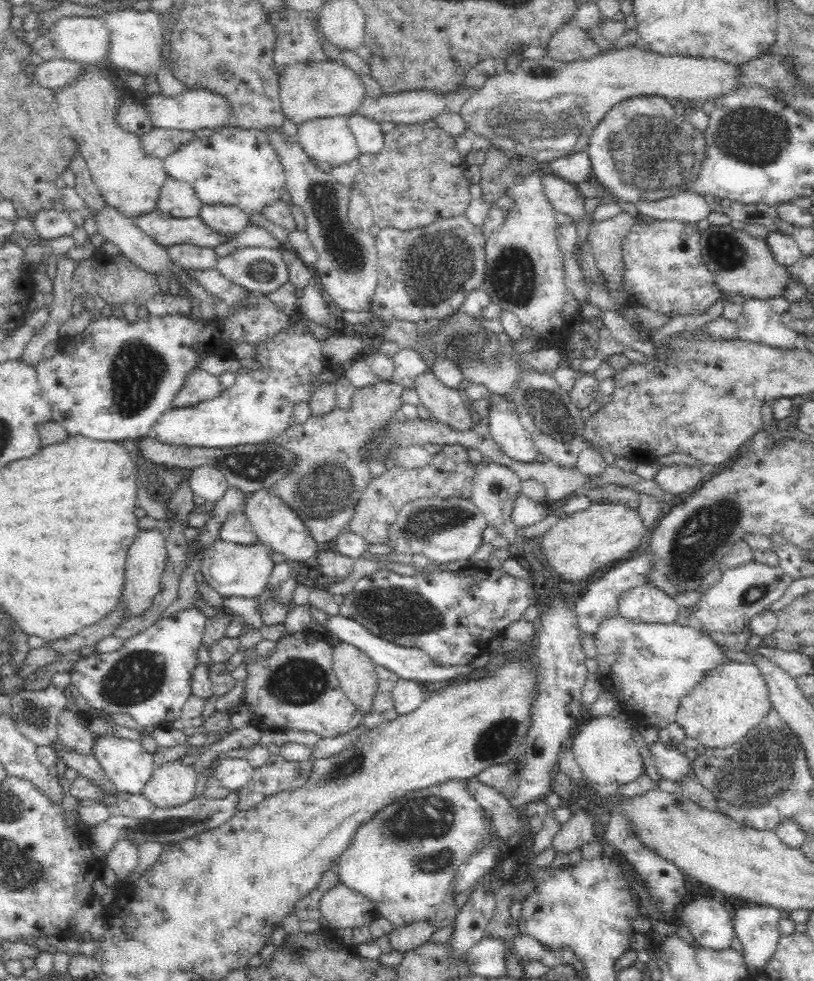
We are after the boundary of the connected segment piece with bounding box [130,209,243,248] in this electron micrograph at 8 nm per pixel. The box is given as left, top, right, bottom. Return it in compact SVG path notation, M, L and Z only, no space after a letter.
M158 209L140 218L130 218L140 229L162 247L167 248L174 244L194 244L216 248L220 244L231 242L240 237L243 232L238 234L221 234L210 225L204 223L199 216L192 218L174 218L166 215Z

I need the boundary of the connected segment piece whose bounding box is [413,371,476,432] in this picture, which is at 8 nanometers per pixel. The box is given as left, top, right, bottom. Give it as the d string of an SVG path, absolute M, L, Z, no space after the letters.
M426 372L415 379L413 389L420 402L431 412L438 422L445 424L456 432L473 430L474 416L470 414L456 389L446 388L432 372Z

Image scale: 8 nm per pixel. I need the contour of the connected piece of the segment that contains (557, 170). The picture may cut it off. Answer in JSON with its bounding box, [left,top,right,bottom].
[543,152,592,184]

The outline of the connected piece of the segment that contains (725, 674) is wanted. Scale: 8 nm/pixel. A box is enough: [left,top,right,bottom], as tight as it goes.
[675,659,771,748]

